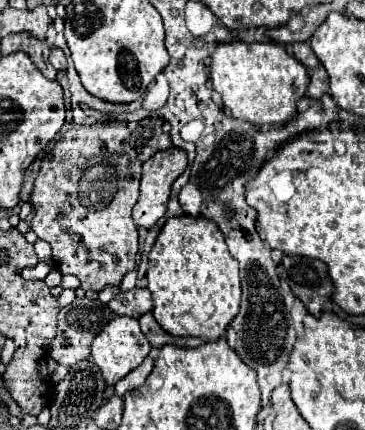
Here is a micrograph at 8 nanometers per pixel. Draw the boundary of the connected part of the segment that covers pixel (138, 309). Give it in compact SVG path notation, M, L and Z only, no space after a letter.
M130 289L130 291L122 291L118 293L108 307L116 313L116 315L126 315L126 317L134 317L138 319L140 315L148 313L152 309L152 297L148 289Z

